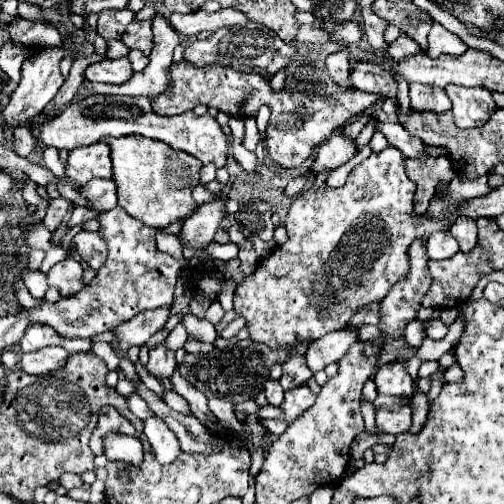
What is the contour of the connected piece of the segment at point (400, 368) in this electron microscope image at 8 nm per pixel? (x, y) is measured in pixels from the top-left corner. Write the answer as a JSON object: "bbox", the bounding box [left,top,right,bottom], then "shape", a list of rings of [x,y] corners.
{"bbox":[373,361,413,397],"shape":[[[391,361],[379,365],[373,381],[377,385],[379,395],[389,395],[389,397],[413,395],[413,379],[407,373],[407,361]]]}

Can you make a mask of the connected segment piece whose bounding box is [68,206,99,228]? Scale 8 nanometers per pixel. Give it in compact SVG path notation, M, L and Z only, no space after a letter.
M77 206L73 209L71 218L68 222L68 228L79 225L82 221L97 219L99 213L86 207Z

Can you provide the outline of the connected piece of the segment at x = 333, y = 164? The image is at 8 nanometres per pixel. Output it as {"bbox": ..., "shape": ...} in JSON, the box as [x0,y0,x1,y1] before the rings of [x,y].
{"bbox":[309,133,355,175],"shape":[[[335,133],[319,147],[319,153],[315,155],[309,171],[311,175],[317,175],[321,171],[333,171],[347,163],[355,153],[355,141],[345,139],[341,133]]]}

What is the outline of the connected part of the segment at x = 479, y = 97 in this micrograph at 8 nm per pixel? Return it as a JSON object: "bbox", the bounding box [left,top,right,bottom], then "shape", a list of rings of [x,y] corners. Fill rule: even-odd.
{"bbox":[447,85,495,129],"shape":[[[447,85],[447,97],[453,103],[453,121],[459,129],[481,127],[489,121],[495,113],[495,101],[489,89],[483,87],[461,87],[461,85]]]}

